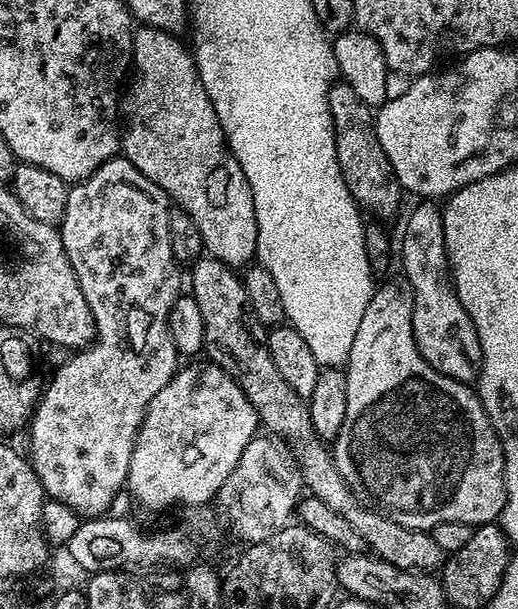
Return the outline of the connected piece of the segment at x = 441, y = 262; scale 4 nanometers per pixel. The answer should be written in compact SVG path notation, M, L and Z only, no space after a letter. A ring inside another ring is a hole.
M423 204L407 218L403 226L403 270L415 296L413 336L419 354L437 372L458 382L474 383L483 363L481 344L473 320L465 312L449 277L443 216L435 204Z

